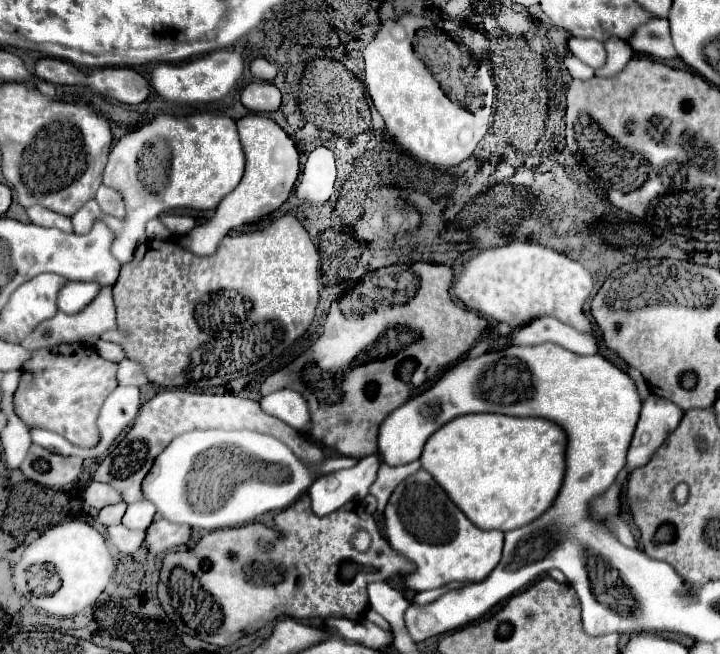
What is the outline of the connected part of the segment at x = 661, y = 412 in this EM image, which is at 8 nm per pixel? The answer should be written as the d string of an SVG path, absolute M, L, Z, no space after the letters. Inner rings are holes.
M649 395L643 401L638 423L629 447L627 471L631 473L635 467L641 467L651 459L655 449L667 439L667 435L679 425L683 411L661 397Z

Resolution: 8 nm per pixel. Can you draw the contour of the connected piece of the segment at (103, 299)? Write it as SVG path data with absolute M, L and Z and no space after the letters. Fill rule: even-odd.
M112 286L101 287L95 301L89 307L85 307L81 313L65 315L59 311L53 319L39 323L39 327L33 333L29 333L25 339L21 339L21 345L29 351L35 351L35 349L43 349L43 347L55 347L61 343L75 343L75 341L79 341L79 337L101 335L107 329L115 329L115 305L113 305Z

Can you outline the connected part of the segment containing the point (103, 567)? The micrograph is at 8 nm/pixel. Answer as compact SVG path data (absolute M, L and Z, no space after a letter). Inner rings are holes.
M67 521L45 529L41 537L25 547L21 561L13 569L13 583L33 607L43 609L49 615L71 617L95 605L97 597L115 573L115 567L117 561L111 557L107 543L97 529L85 521ZM61 569L65 569L63 581L59 577ZM71 571L77 571L77 585L73 583Z

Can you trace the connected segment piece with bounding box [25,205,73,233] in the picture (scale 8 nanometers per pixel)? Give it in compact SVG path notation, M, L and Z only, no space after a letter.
M31 205L25 209L27 211L27 217L31 223L35 225L41 225L41 227L57 227L65 233L71 233L73 231L73 225L71 225L71 219L65 217L65 215L59 215L59 213L53 213L41 205Z

